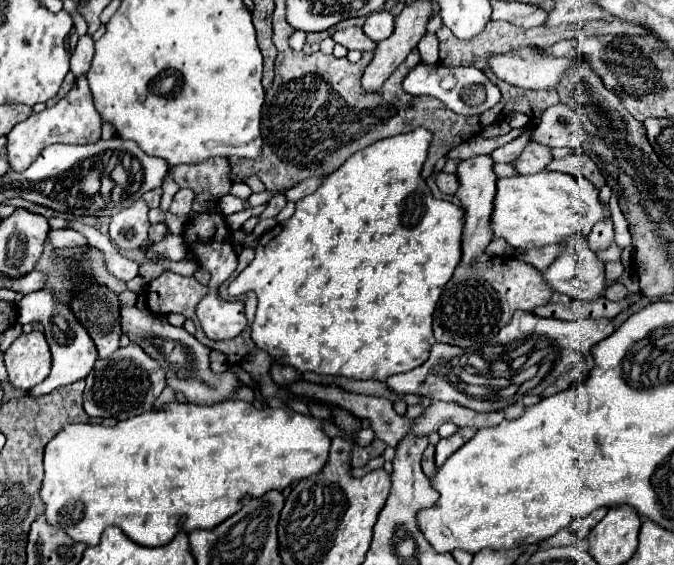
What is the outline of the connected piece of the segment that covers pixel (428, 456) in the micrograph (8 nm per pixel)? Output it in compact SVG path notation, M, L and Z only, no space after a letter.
M430 444L424 452L424 458L422 458L422 470L428 478L432 478L436 474L436 466L434 466L434 446Z

